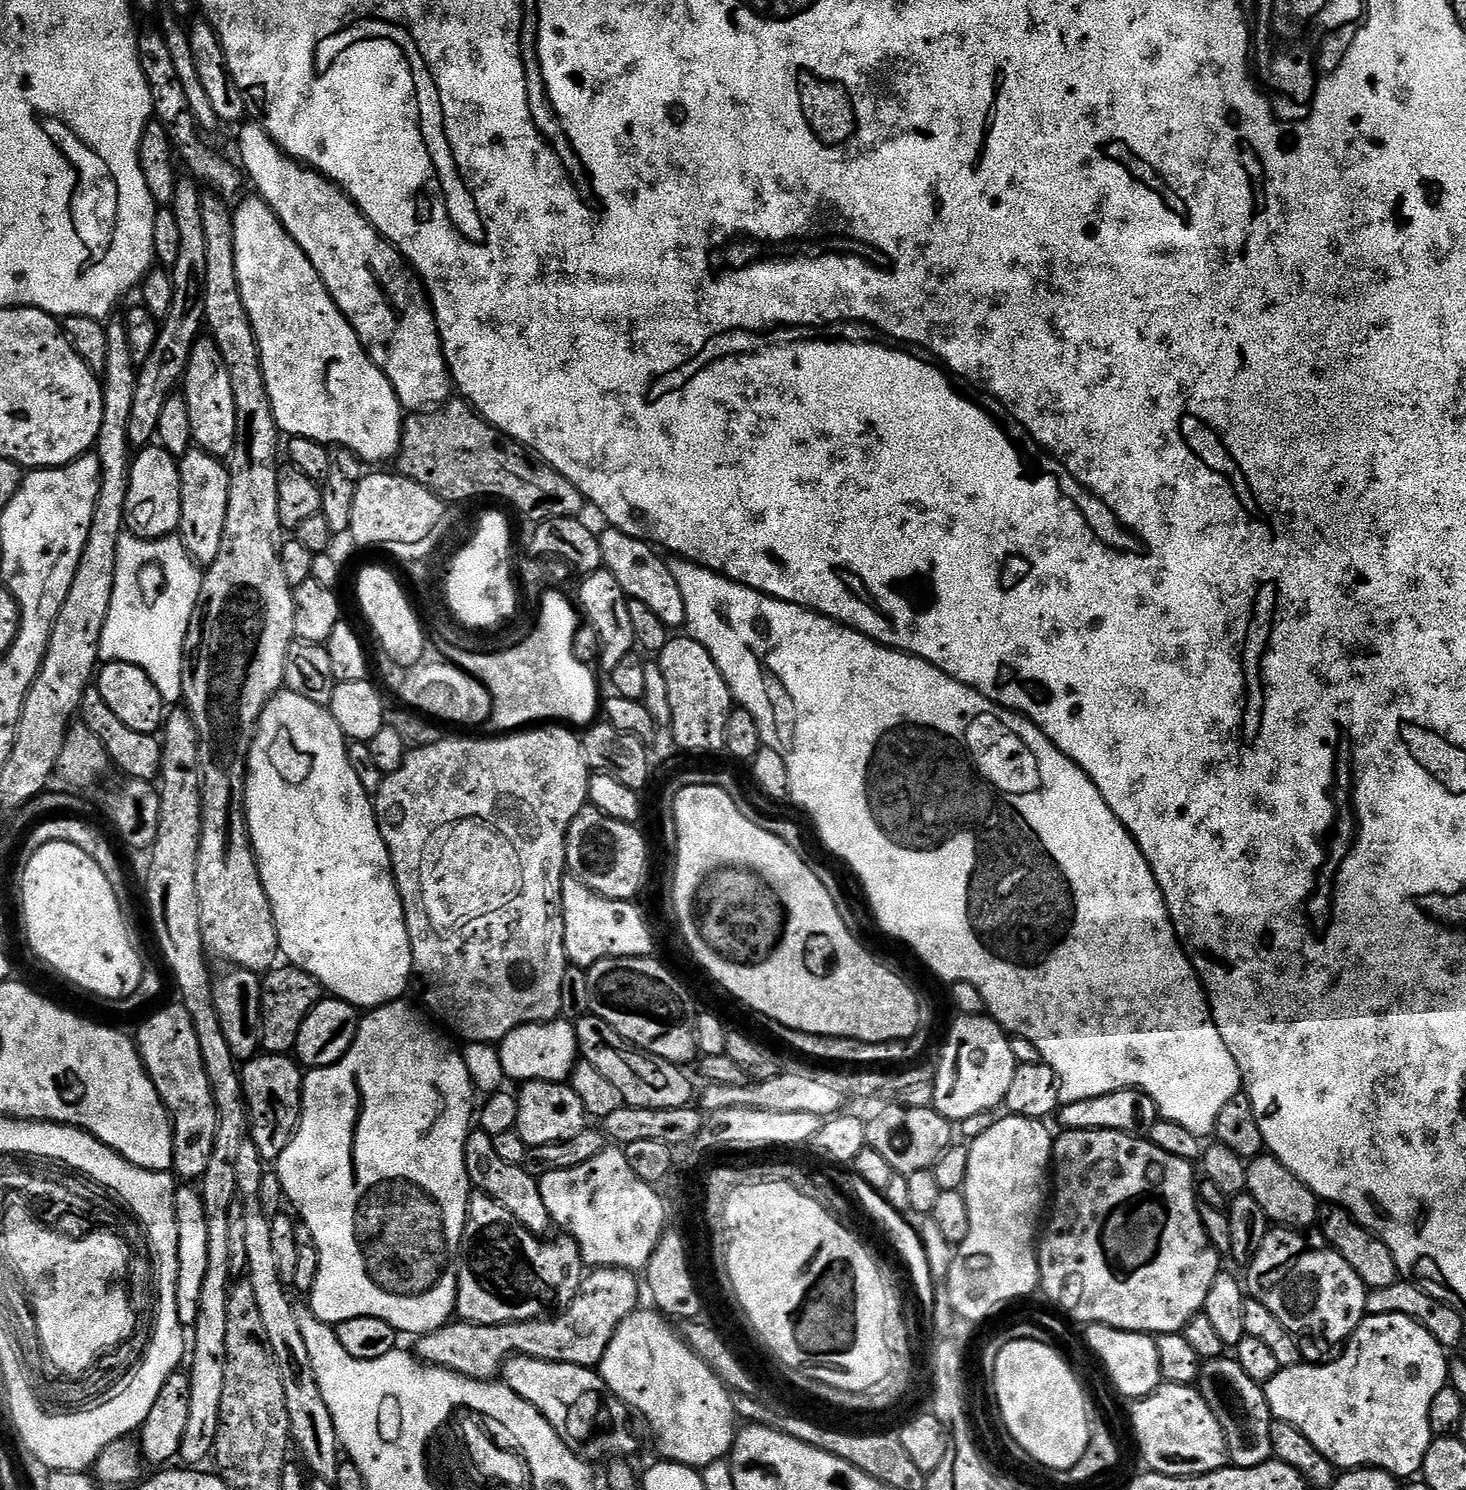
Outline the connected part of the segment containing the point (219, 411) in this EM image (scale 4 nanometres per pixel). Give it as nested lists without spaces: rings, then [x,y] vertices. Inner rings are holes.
[[[210,338],[197,340],[194,350],[190,350],[190,362],[182,381],[182,395],[186,410],[190,410],[193,445],[211,456],[231,456],[238,434],[234,389],[230,386],[230,370],[226,370],[222,350],[218,350],[218,346]]]

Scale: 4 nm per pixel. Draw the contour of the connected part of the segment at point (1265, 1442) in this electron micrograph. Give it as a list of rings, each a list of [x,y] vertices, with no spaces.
[[[1225,1354],[1205,1360],[1200,1365],[1198,1391],[1202,1398],[1214,1410],[1214,1418],[1218,1418],[1218,1426],[1222,1426],[1222,1434],[1226,1438],[1229,1461],[1235,1467],[1249,1468],[1273,1459],[1270,1446],[1270,1426],[1274,1419],[1263,1387],[1254,1382],[1242,1370],[1242,1366],[1231,1355]]]

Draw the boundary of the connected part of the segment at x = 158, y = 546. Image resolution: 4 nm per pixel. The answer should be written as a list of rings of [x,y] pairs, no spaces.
[[[131,534],[121,536],[118,542],[118,570],[114,578],[114,598],[110,598],[110,614],[102,630],[100,659],[104,662],[121,660],[146,670],[150,682],[158,686],[158,694],[162,694],[165,705],[168,706],[179,705],[184,698],[182,690],[184,643],[203,581],[200,565],[184,549],[184,543],[179,538],[140,540]]]

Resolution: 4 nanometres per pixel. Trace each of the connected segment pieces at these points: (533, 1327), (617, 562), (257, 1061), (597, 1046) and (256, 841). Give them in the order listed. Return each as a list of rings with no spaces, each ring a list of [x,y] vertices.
[[[592,1268],[591,1271],[585,1275],[584,1281],[580,1283],[580,1292],[572,1299],[572,1305],[569,1308],[563,1309],[559,1314],[553,1315],[551,1318],[541,1318],[538,1320],[523,1320],[521,1324],[518,1322],[510,1322],[509,1324],[466,1324],[463,1322],[449,1322],[442,1325],[438,1330],[427,1332],[424,1336],[419,1337],[415,1341],[416,1348],[414,1352],[417,1357],[425,1365],[433,1368],[445,1368],[451,1372],[456,1372],[459,1376],[465,1376],[471,1380],[490,1380],[495,1381],[501,1375],[502,1365],[505,1360],[512,1356],[529,1356],[530,1358],[538,1358],[539,1360],[549,1360],[550,1362],[558,1362],[559,1364],[573,1364],[574,1366],[582,1366],[583,1368],[595,1369],[601,1358],[606,1354],[606,1346],[610,1346],[610,1338],[614,1338],[614,1334],[618,1330],[618,1326],[627,1317],[637,1311],[640,1300],[640,1292],[642,1296],[642,1284],[638,1281],[637,1273],[627,1272],[625,1268]]]
[[[608,526],[605,532],[599,533],[600,549],[604,559],[603,567],[622,586],[629,600],[643,602],[649,610],[654,610],[658,618],[670,630],[680,630],[685,627],[686,602],[682,602],[682,590],[678,590],[678,582],[674,582],[674,574],[670,574],[668,560],[647,540],[639,540],[628,536],[622,530]]]
[[[257,1054],[243,1065],[240,1081],[248,1110],[250,1142],[265,1162],[275,1162],[291,1142],[300,1119],[300,1090],[304,1087],[301,1065],[291,1055]]]
[[[591,1014],[575,1021],[576,1047],[579,1055],[587,1064],[594,1066],[610,1086],[619,1094],[621,1101],[629,1108],[682,1108],[689,1103],[692,1096],[692,1084],[684,1077],[683,1067],[671,1064],[668,1060],[657,1060],[655,1056],[649,1056],[646,1052],[633,1050],[628,1041],[622,1039],[602,1018]]]
[[[281,690],[266,702],[256,731],[252,733],[252,744],[248,747],[248,774],[244,778],[244,817],[248,819],[248,836],[252,839],[252,853],[256,855],[256,865],[262,878],[262,886],[266,890],[266,898],[272,907],[276,933],[280,943],[283,959],[293,968],[301,968],[320,983],[325,993],[335,999],[345,1000],[356,1005],[360,1010],[371,1010],[381,1004],[399,1001],[400,996],[408,988],[408,979],[413,979],[412,947],[410,934],[404,917],[404,903],[396,885],[396,876],[392,872],[392,859],[388,853],[386,842],[378,830],[376,809],[373,797],[362,790],[362,782],[358,782],[358,774],[350,767],[348,757],[349,741],[331,711],[318,702],[310,702],[310,698],[302,698],[302,694],[294,694]]]

